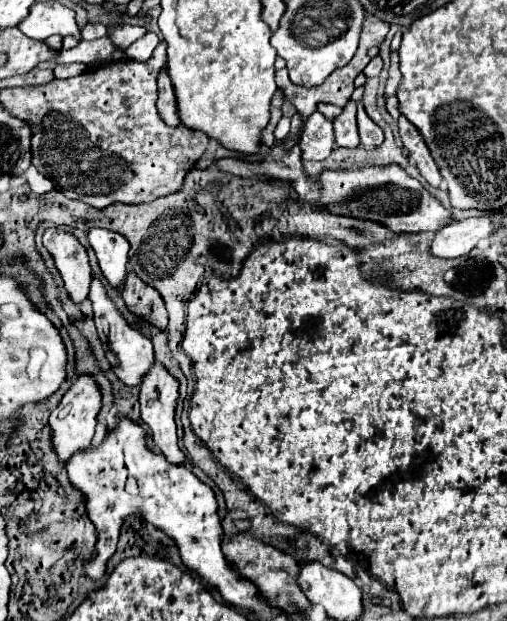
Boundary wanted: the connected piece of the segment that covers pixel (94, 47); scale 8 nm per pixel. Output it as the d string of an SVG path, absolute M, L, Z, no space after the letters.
M101 37L101 39L95 39L95 41L81 41L71 51L61 49L59 61L61 61L61 65L69 65L69 63L75 63L75 61L93 63L93 61L105 61L113 53L115 53L115 47L113 47L111 39Z

